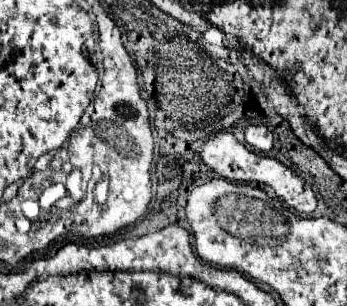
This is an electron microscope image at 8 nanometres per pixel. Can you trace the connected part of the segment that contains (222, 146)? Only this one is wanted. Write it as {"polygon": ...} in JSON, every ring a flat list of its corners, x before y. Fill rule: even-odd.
{"polygon":[[221,132,219,136,207,140,201,150,199,150,201,160,215,172,219,172,221,176,225,176,227,180,233,182,255,182,255,184,267,184,275,190,277,198,293,212,297,214,311,214,317,206,317,198,315,192,311,190,309,184,305,184,305,180,301,180,291,168,283,166,279,160,275,158,267,158,267,156,257,156,255,152,247,150,241,142,237,142,237,138,231,132]]}

